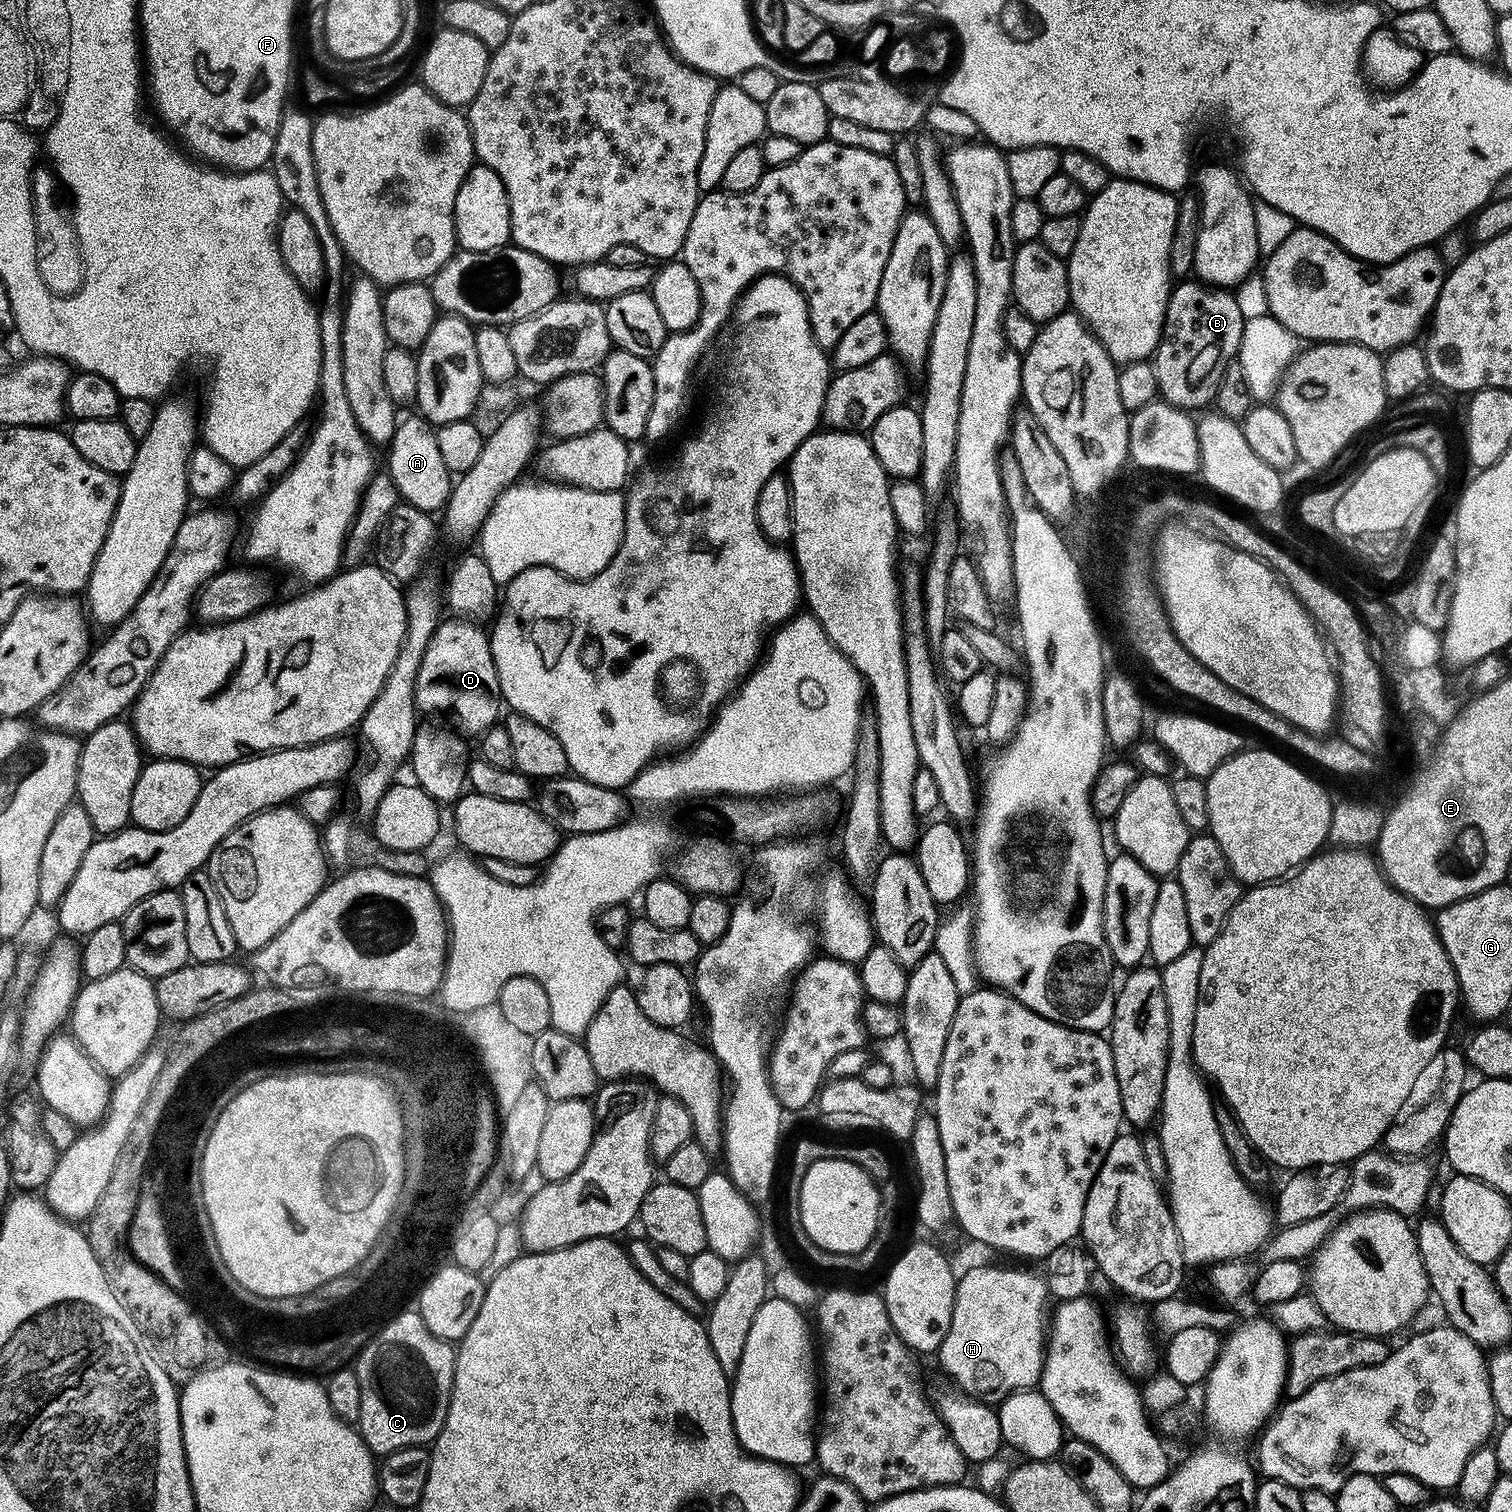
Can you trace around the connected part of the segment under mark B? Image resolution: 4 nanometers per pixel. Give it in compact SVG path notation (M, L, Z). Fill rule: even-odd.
M1188 278L1177 283L1168 294L1164 329L1150 360L1154 378L1158 378L1159 399L1165 400L1167 404L1173 404L1176 408L1182 408L1189 414L1195 413L1195 408L1211 405L1216 399L1229 364L1239 357L1244 322L1242 310L1238 310L1235 291L1217 288L1214 284L1206 284L1196 278Z

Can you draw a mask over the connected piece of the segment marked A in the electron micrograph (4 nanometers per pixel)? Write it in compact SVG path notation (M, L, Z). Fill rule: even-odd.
M413 414L409 420L401 419L396 425L396 433L392 443L387 445L386 452L388 452L386 472L400 493L401 501L410 506L418 506L418 510L429 514L439 513L448 502L454 476L442 460L433 425L419 414Z

